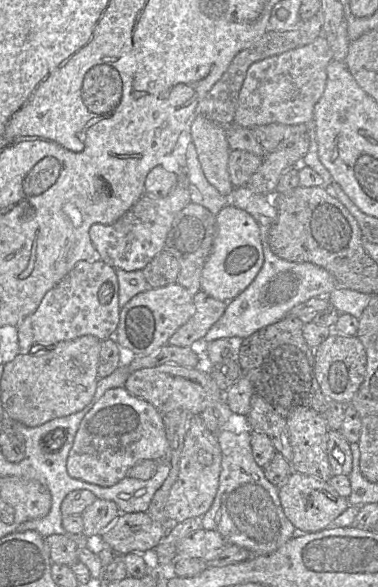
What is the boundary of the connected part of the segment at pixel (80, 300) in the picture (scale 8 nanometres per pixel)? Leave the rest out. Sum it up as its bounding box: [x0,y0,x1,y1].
[17,260,119,354]

